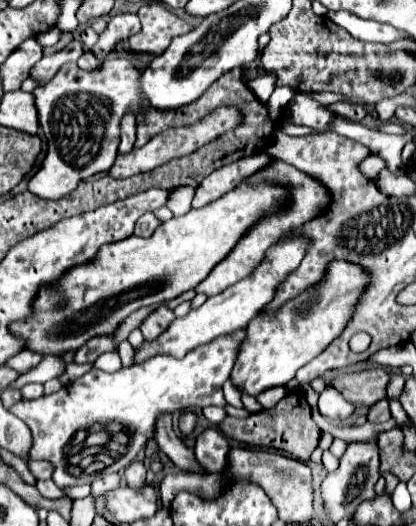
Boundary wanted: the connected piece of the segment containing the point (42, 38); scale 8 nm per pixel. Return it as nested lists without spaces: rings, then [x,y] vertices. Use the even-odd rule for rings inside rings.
[[[52,27],[50,31],[38,35],[36,39],[38,39],[38,43],[40,43],[42,47],[48,47],[48,45],[54,45],[54,43],[58,41],[58,37],[60,37],[60,29],[58,29],[58,27]]]

